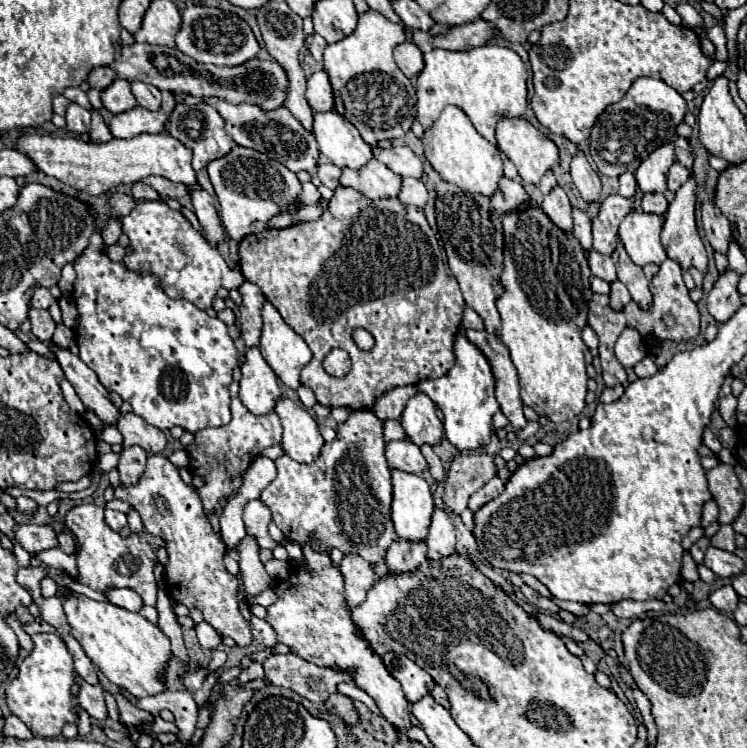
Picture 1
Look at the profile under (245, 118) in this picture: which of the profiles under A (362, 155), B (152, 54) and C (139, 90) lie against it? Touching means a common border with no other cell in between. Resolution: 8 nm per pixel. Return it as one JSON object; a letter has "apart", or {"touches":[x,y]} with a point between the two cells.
{"A":{"touches":[316,144]},"B":{"touches":[236,104]},"C":"apart"}

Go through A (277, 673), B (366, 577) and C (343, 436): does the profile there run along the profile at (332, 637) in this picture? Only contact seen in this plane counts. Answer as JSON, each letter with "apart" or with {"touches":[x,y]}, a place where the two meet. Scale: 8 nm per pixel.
{"A":{"touches":[325,666]},"B":{"touches":[343,588]},"C":{"touches":[315,548]}}

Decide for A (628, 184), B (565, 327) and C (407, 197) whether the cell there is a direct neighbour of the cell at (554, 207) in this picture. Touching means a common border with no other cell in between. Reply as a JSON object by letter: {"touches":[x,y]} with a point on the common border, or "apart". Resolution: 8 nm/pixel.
{"A":"apart","B":{"touches":[553,222]},"C":"apart"}

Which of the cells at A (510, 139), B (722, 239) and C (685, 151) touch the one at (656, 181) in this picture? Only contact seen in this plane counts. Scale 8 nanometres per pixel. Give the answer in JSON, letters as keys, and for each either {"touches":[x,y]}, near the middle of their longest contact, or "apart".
{"A":"apart","B":"apart","C":{"touches":[673,152]}}

